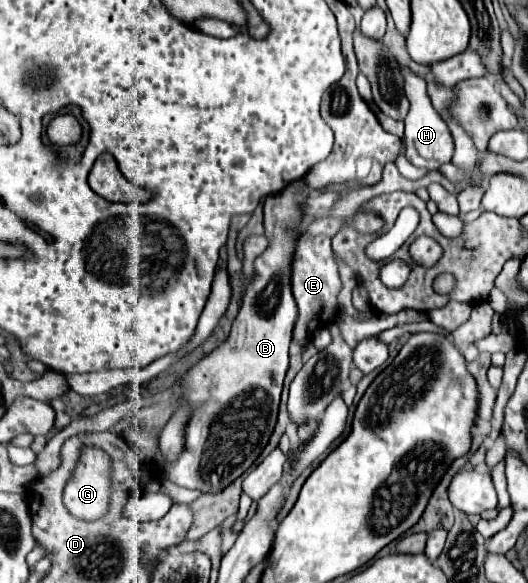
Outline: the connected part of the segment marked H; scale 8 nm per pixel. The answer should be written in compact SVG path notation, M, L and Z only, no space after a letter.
M403 71L403 75L405 75L405 95L411 105L411 109L405 117L405 147L407 147L405 155L413 165L435 171L435 169L439 169L439 165L451 161L453 137L451 137L447 123L441 119L441 115L437 115L437 111L431 105L431 99L429 99L427 87L425 87L427 81L411 71Z

